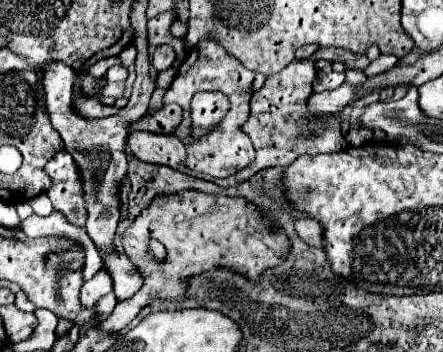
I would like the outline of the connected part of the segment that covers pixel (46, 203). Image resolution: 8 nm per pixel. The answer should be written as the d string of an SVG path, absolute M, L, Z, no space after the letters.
M46 194L36 196L34 200L28 200L28 202L30 202L30 206L34 208L34 212L36 212L38 216L48 216L48 214L52 212L52 204L50 204L50 198L48 198Z

